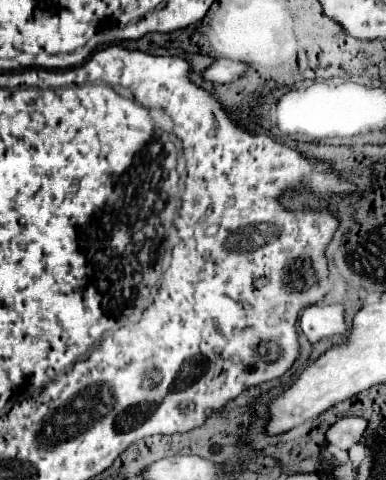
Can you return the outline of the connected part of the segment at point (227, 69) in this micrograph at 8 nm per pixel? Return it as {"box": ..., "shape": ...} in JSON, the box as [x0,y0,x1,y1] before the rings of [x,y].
{"box":[205,60,247,84],"shape":[[[217,60],[211,68],[205,70],[205,80],[209,82],[219,82],[219,84],[229,84],[233,80],[239,80],[247,72],[245,62],[233,62],[233,60]]]}

